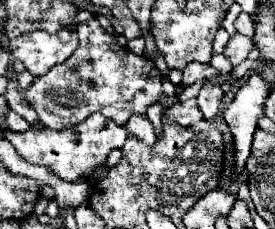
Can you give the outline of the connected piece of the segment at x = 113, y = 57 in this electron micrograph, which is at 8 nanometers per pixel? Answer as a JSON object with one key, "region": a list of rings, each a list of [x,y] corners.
{"region":[[[97,18],[77,24],[77,34],[79,34],[77,50],[65,62],[57,64],[57,68],[51,68],[51,72],[47,72],[45,76],[33,78],[33,84],[25,90],[25,100],[39,114],[41,126],[52,130],[62,130],[79,124],[93,112],[100,112],[118,125],[126,125],[133,114],[147,116],[147,108],[151,104],[159,102],[159,98],[163,94],[161,72],[154,62],[143,55],[138,56],[131,50],[119,46],[117,40],[101,28]]]}

